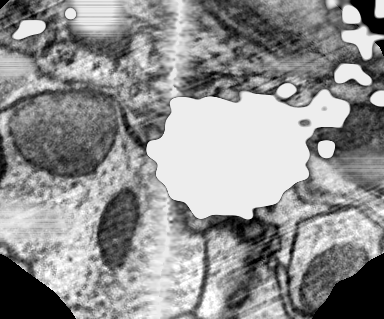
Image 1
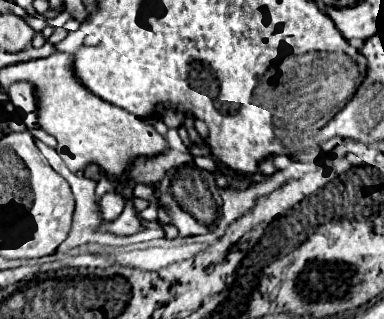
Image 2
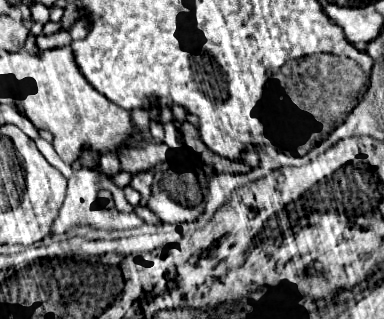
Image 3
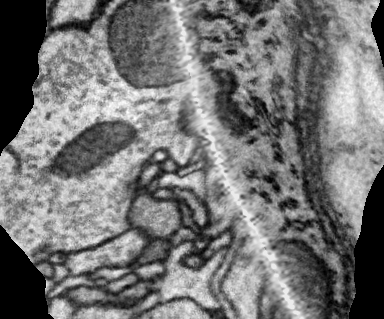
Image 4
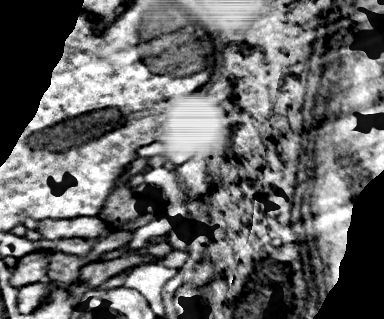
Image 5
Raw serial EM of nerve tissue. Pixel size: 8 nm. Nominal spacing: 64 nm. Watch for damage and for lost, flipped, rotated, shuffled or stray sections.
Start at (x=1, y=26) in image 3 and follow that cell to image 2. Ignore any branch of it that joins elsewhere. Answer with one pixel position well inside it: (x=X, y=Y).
(x=13, y=34)

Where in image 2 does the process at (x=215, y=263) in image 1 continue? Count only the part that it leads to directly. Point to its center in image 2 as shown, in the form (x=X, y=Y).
(x=88, y=132)

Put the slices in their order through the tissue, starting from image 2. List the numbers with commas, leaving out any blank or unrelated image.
2, 3, 1, 4, 5

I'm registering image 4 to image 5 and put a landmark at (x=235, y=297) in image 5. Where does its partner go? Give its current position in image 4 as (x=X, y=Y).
(x=274, y=306)

